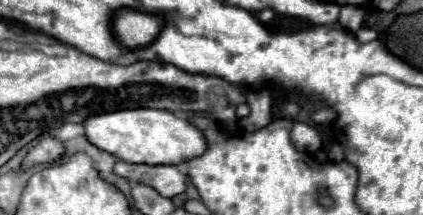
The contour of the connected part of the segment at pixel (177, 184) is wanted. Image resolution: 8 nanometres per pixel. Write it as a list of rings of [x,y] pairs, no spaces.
[[[119,161],[115,173],[127,177],[131,183],[147,183],[155,187],[163,197],[175,197],[187,191],[187,175],[173,165],[133,165]]]

